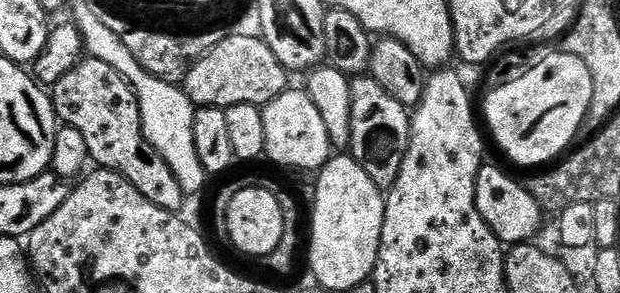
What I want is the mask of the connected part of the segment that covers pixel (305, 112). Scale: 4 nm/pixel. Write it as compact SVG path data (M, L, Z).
M288 87L276 99L261 106L264 115L265 160L286 169L314 169L320 171L332 156L328 131L316 103L307 95L305 88Z

